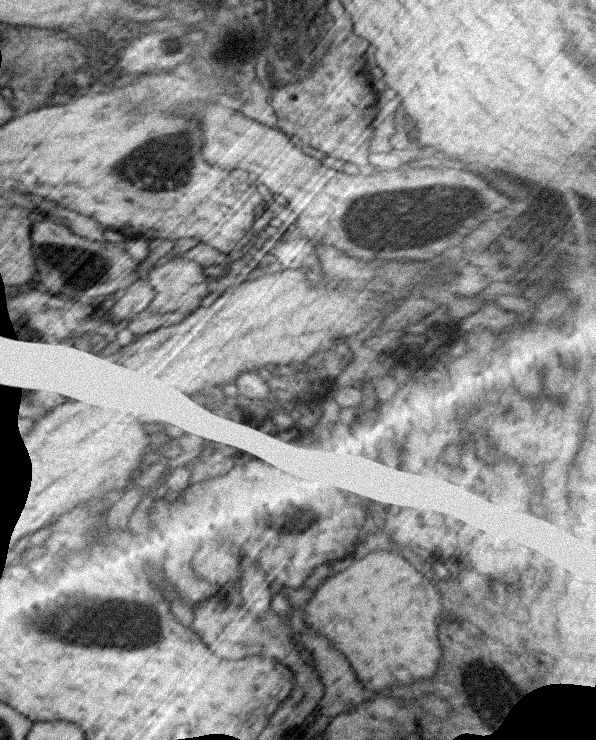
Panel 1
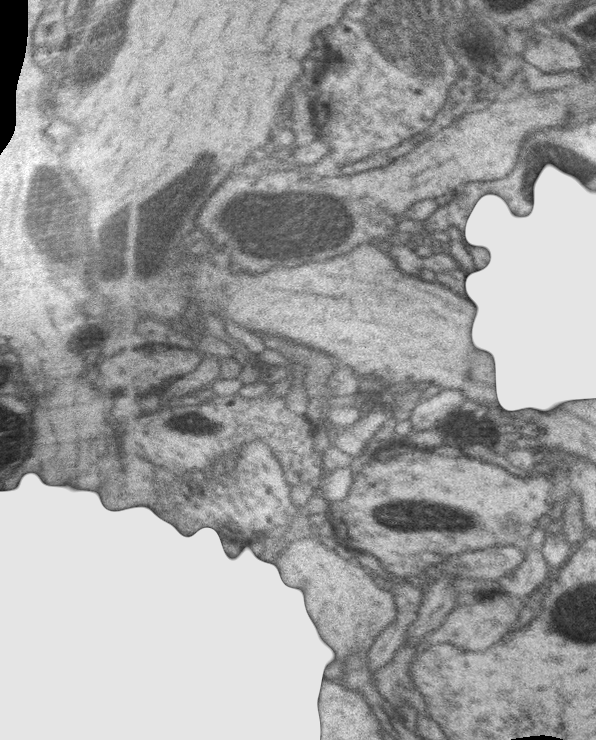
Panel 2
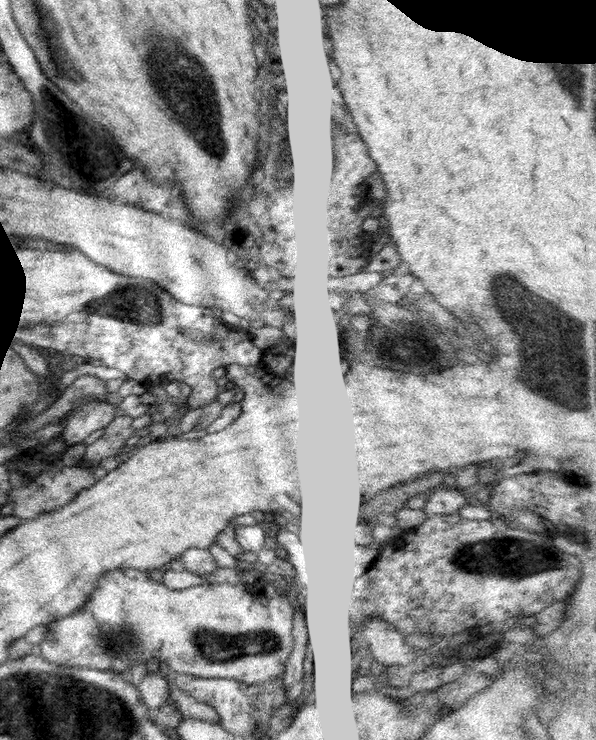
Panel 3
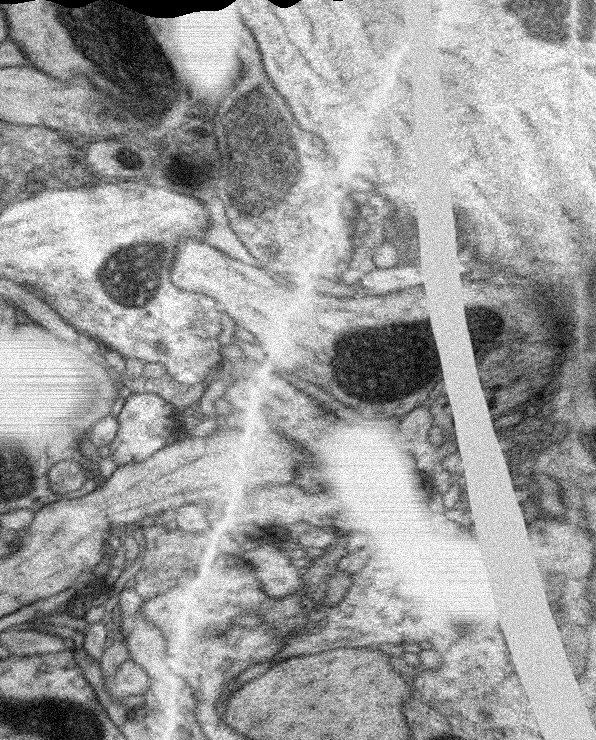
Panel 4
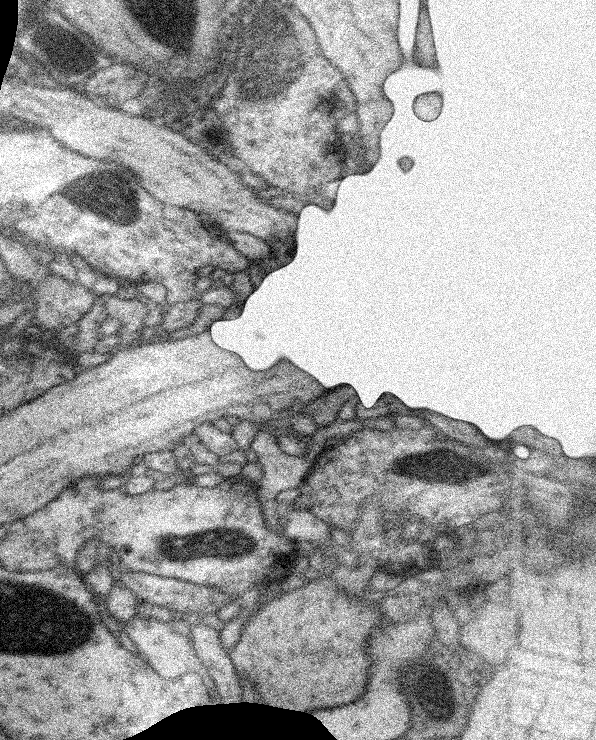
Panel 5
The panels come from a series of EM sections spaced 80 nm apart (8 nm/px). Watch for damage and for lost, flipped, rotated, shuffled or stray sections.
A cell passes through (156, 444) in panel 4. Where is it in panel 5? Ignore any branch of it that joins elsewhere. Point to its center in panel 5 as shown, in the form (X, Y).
(132, 314)

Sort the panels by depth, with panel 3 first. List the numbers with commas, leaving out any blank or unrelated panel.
3, 5, 2, 1, 4

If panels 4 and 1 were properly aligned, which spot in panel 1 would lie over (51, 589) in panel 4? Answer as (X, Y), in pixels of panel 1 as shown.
(77, 497)

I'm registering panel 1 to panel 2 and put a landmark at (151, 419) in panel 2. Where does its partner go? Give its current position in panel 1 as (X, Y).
(548, 410)

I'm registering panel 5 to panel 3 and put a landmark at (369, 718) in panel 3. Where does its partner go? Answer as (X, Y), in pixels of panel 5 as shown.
(308, 618)

